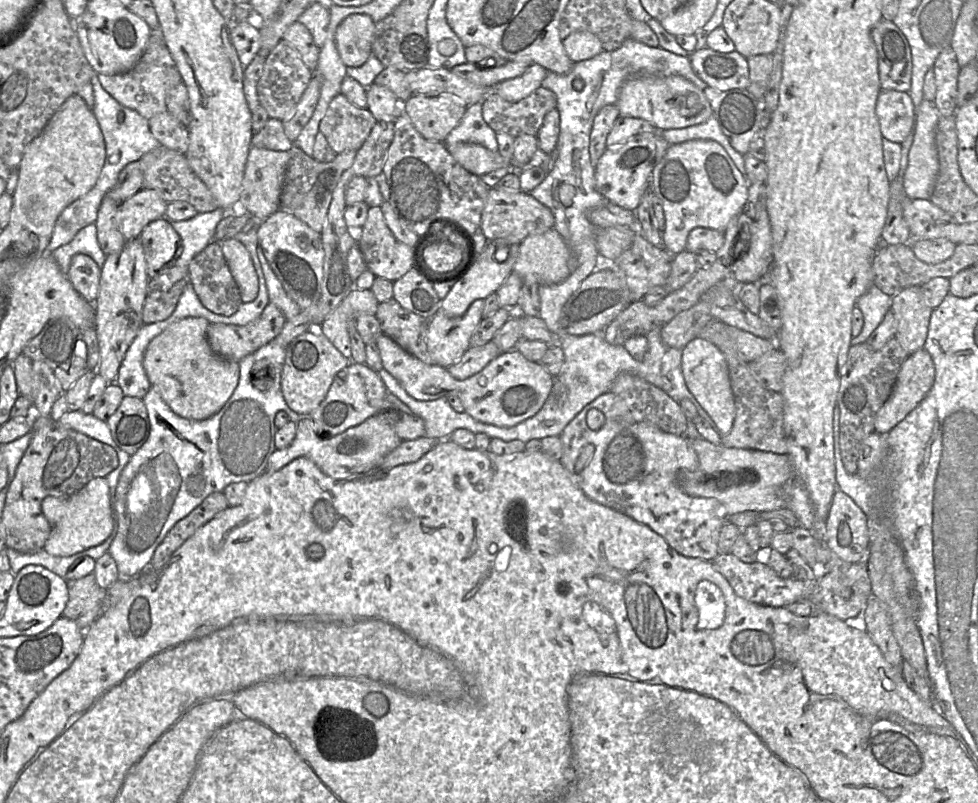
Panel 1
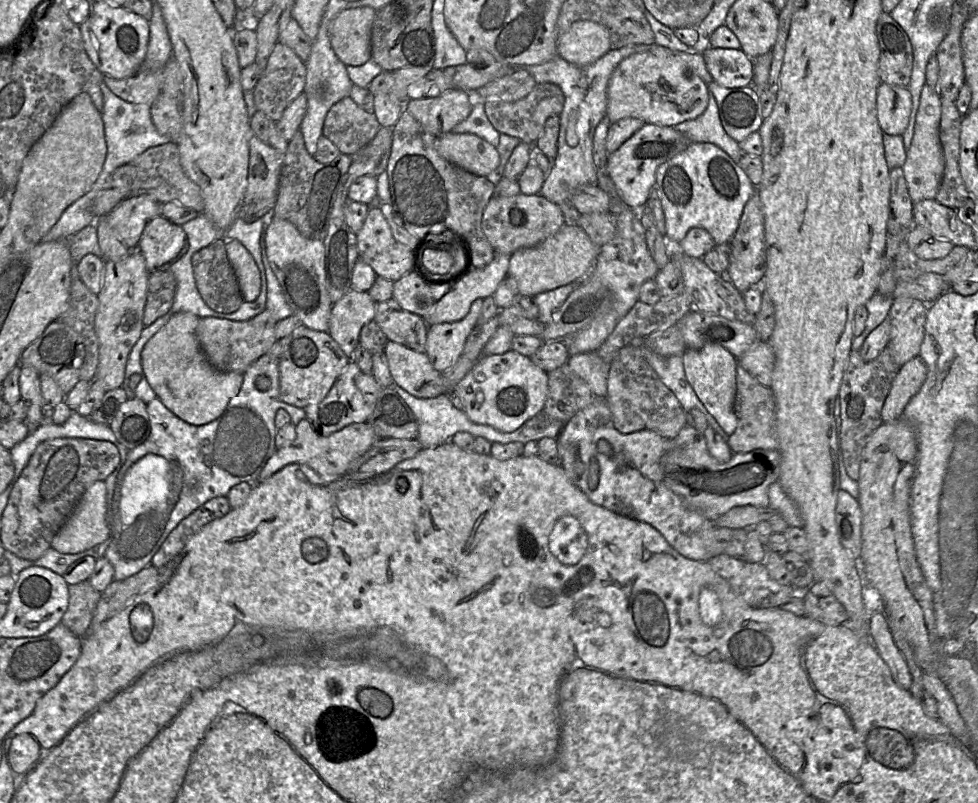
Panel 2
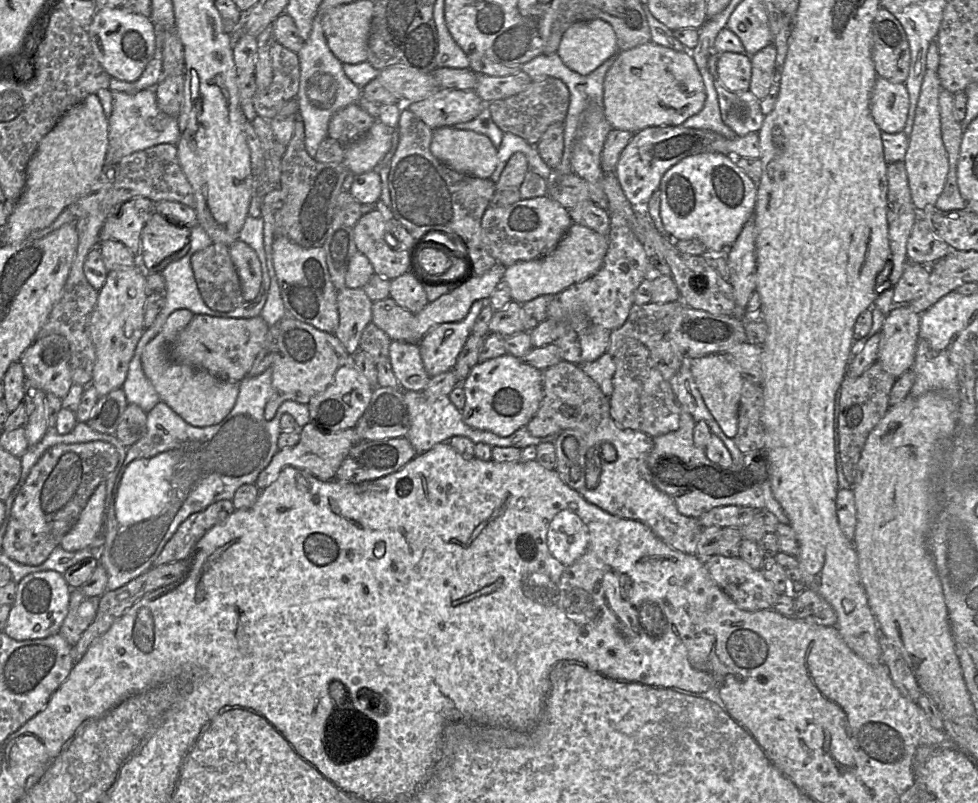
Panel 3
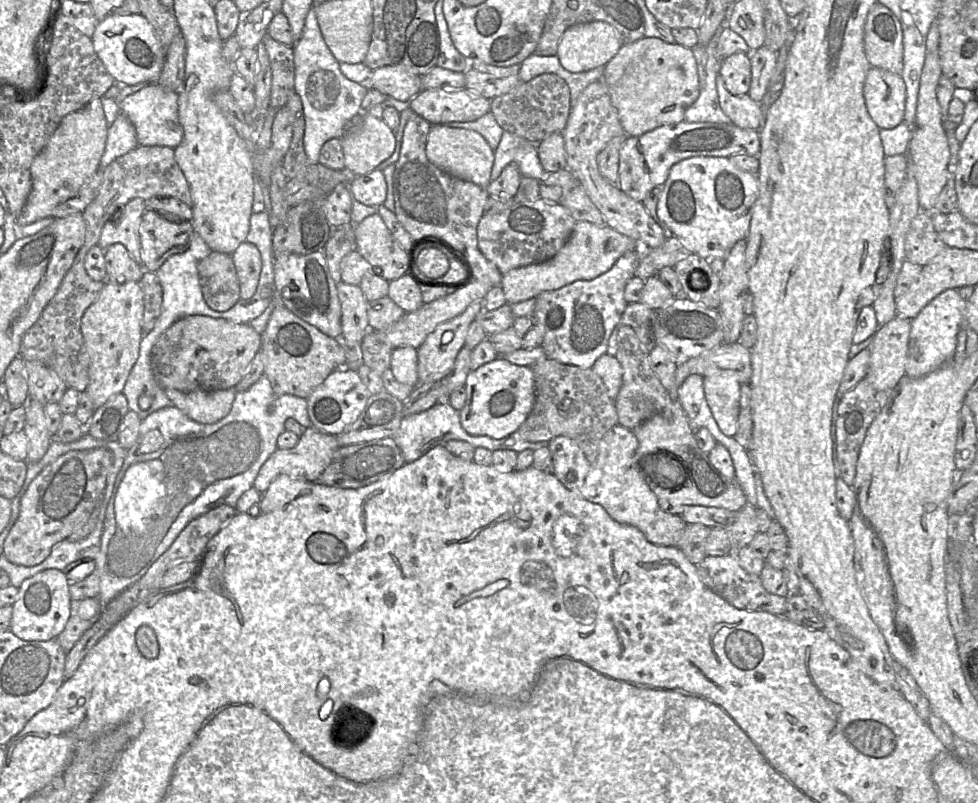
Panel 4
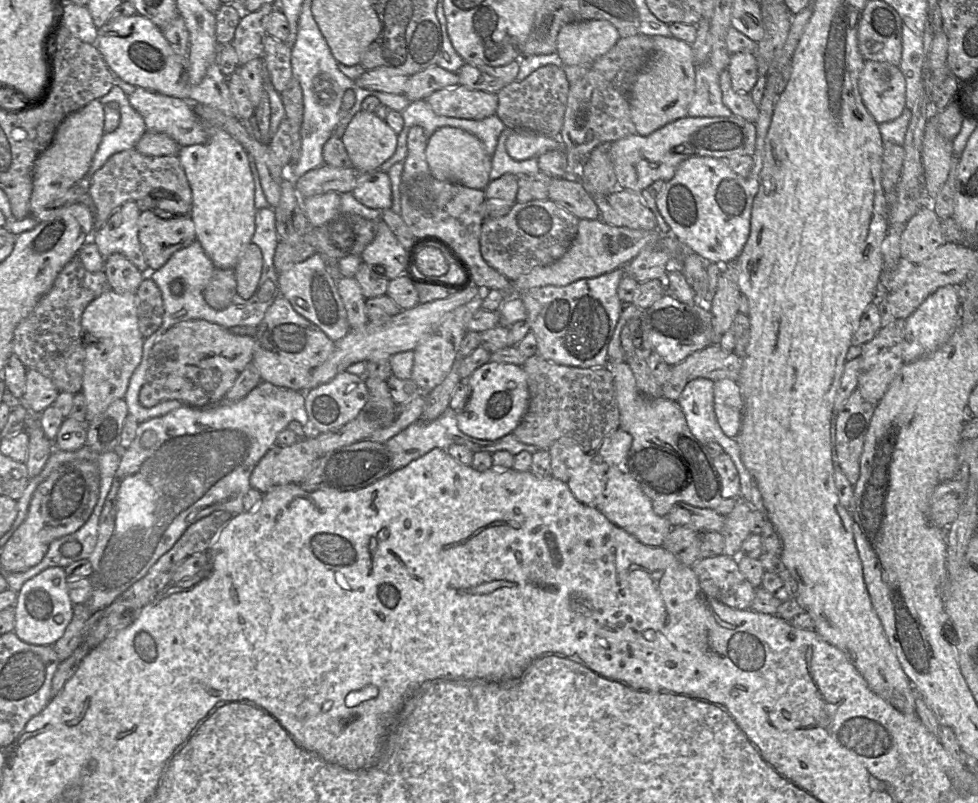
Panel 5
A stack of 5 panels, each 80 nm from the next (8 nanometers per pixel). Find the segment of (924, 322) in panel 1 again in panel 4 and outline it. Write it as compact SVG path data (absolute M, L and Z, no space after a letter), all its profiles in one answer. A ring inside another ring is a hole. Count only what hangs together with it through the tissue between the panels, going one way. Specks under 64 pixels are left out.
M896 316L873 335L865 378L875 389L894 391L905 376L910 329L911 320Z

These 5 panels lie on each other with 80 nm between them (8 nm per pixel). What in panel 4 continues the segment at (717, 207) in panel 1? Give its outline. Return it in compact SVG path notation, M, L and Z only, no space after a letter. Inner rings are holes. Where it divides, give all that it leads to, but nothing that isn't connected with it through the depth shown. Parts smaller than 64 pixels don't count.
M690 157L671 167L657 215L692 253L705 259L725 259L737 241L747 239L757 197L758 174L736 168L728 157Z

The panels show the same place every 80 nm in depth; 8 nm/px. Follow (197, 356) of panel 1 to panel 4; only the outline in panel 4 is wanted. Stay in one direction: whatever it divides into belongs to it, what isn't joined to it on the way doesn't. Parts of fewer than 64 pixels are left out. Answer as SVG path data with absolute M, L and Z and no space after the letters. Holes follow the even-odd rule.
M165 389L172 405L190 419L201 424L214 424L227 416L232 408L235 389L184 393L176 389Z

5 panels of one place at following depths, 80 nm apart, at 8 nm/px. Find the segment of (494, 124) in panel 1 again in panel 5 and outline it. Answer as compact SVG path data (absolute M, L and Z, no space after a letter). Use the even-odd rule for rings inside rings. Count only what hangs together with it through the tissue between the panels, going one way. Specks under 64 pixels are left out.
M555 66L538 68L523 81L507 84L498 93L496 115L506 128L559 138L566 111L570 84L565 72Z

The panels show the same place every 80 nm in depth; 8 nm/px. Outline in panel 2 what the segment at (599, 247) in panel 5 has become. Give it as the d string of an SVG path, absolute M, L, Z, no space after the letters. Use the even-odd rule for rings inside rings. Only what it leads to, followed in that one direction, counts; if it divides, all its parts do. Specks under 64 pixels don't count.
M564 225L554 235L530 248L521 248L510 257L508 277L515 280L518 296L535 296L576 280L584 280L596 263L599 248L577 225Z

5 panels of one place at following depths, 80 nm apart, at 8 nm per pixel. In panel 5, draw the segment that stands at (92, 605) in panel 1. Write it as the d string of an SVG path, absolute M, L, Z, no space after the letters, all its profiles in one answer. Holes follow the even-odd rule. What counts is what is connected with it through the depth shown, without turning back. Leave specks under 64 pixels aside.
M74 604L73 617L63 636L53 644L53 648L60 661L64 661L83 642L83 632L87 620L93 613L87 604Z

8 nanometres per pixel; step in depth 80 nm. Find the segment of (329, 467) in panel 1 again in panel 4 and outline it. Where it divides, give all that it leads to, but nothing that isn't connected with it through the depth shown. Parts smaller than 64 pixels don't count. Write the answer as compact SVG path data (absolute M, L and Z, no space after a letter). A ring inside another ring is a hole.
M314 427L306 428L300 436L299 442L292 449L277 449L260 468L253 487L261 494L264 493L270 483L280 475L287 475L292 479L316 482L322 472L331 463L335 452L340 445L336 436L321 432Z

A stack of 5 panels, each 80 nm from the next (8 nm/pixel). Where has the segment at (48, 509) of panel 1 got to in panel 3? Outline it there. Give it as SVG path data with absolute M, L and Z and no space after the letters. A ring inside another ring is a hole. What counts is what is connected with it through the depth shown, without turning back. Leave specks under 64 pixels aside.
M103 481L89 498L77 522L62 538L60 547L74 552L89 546L96 537L103 534L105 515L106 481Z

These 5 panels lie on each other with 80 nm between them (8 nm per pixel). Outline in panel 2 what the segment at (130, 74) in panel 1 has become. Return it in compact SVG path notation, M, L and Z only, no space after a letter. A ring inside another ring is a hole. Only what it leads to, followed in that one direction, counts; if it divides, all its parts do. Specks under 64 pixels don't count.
M163 69L138 70L125 79L104 75L103 83L119 98L135 104L152 105L162 92Z

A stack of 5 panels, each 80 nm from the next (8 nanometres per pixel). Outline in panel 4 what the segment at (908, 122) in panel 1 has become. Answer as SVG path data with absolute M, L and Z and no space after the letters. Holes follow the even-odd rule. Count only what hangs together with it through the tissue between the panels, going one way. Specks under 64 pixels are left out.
M870 67L863 93L868 113L879 129L894 129L903 123L906 85L901 75Z

